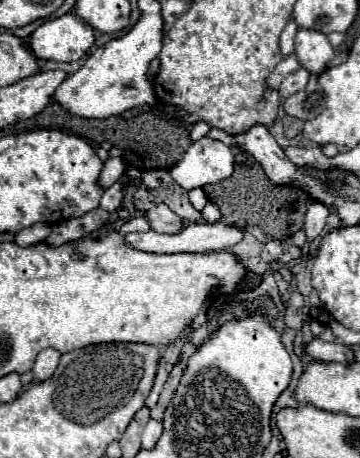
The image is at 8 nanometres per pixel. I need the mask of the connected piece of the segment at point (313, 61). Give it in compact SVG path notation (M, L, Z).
M302 28L294 38L294 52L302 66L312 74L320 74L326 68L326 62L334 56L334 48L322 32Z

